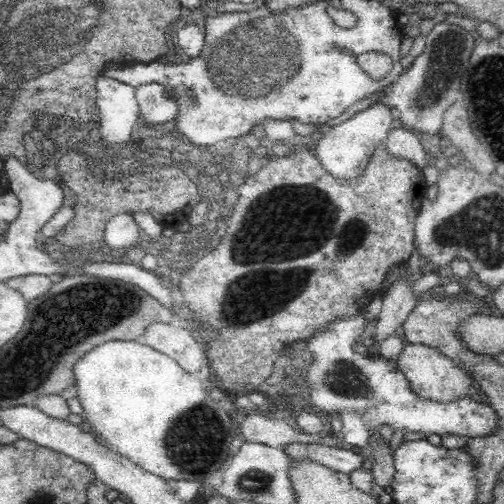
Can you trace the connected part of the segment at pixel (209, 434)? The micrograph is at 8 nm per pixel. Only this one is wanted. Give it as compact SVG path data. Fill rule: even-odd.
M109 340L104 342L104 344L100 344L94 350L86 353L80 360L74 362L73 374L77 393L76 398L80 401L80 405L82 405L84 416L86 416L86 420L90 424L92 432L100 436L106 446L130 459L134 464L142 467L144 471L159 476L166 481L194 480L205 483L208 476L214 474L222 466L224 460L228 460L228 454L232 454L230 444L237 432L236 424L234 424L232 416L228 416L220 402L212 399L208 390L203 386L202 376L188 374L175 360L154 350L154 348L144 344L141 340Z

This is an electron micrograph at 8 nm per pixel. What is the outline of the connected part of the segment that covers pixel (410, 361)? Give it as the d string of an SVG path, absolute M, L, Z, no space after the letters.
M406 343L399 354L398 367L402 375L409 382L410 389L420 398L430 401L444 402L457 401L460 397L468 395L468 391L474 382L470 372L460 362L454 362L446 354L426 344Z

